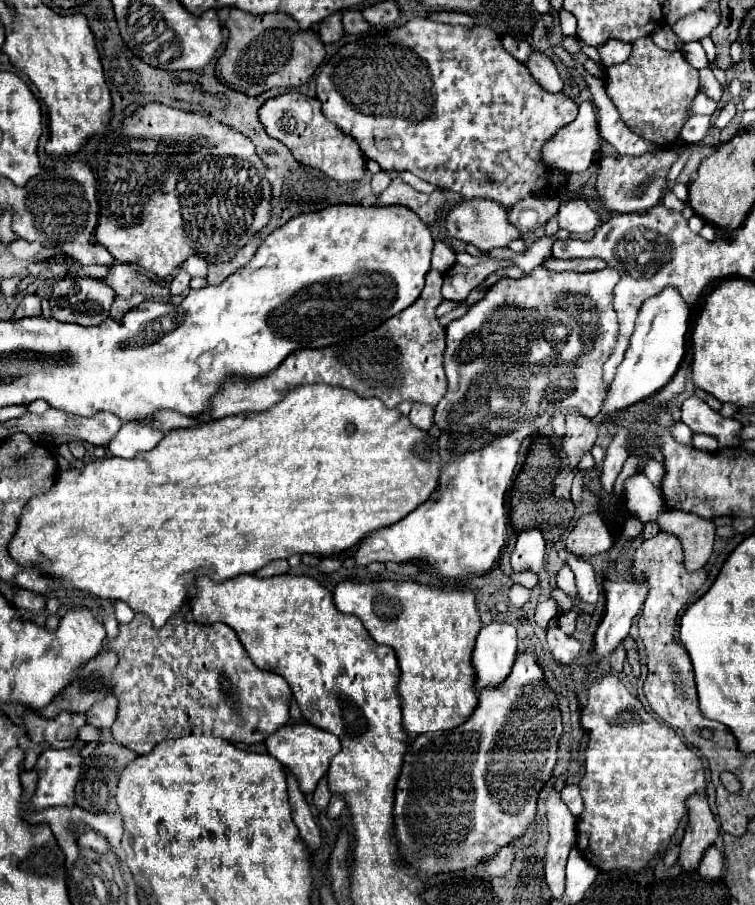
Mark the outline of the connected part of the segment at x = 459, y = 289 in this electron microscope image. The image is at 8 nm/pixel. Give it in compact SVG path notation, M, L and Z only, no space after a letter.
M486 260L486 262L472 266L472 268L466 268L462 264L454 264L450 270L444 272L442 296L448 300L464 300L470 294L470 290L480 286L488 274L492 274L494 270L498 270L502 266L506 266L506 264L492 262L492 260Z

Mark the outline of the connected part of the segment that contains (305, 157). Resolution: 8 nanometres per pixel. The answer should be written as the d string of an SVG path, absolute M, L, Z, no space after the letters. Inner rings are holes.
M286 92L266 100L258 108L258 118L266 134L280 140L300 164L318 168L336 182L356 182L366 174L366 158L362 156L358 142L322 116L318 98L310 98L300 92ZM306 106L312 106L310 118L306 118Z

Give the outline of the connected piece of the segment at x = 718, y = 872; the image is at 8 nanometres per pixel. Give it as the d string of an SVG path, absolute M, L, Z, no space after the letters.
M710 846L708 852L704 852L704 858L698 866L698 872L706 878L706 880L716 880L722 876L724 872L724 862L722 862L722 854L716 846Z

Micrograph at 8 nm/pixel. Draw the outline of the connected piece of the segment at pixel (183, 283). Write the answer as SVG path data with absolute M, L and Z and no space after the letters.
M180 268L180 270L176 272L172 284L170 284L170 294L172 294L172 296L180 296L184 290L188 290L190 278L192 278L192 276L190 276L184 268Z

